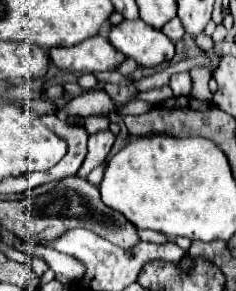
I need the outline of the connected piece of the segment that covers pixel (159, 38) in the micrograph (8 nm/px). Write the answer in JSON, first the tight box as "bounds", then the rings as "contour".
{"bounds":[109,18,175,66],"contour":[[[141,18],[123,20],[109,28],[109,42],[127,58],[133,58],[139,66],[157,66],[171,60],[175,44],[157,28],[145,24]]]}

